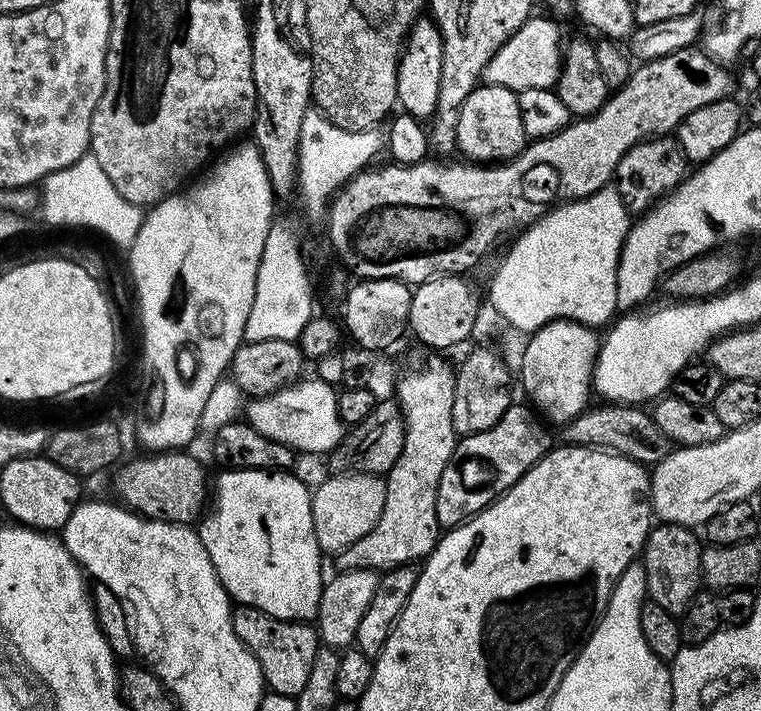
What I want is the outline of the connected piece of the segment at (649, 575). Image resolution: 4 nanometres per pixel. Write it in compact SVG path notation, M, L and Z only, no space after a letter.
M660 522L649 531L644 543L642 563L646 570L646 582L648 583L647 599L662 606L662 610L683 614L688 611L688 605L692 603L696 593L701 591L702 540L697 533L696 537L692 532L695 531L691 527L682 524Z

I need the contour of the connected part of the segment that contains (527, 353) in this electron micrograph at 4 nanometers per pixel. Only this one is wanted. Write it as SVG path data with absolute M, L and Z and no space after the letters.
M552 320L527 339L529 341L520 358L522 386L535 409L557 426L568 424L588 406L592 372L602 343L601 337L595 332L591 325L576 320Z

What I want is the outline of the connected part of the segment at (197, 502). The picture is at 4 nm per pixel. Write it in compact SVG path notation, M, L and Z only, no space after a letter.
M173 450L140 454L144 456L137 460L125 459L115 469L116 477L112 480L113 490L120 495L119 503L150 520L195 525L210 500L210 476L208 480L207 470L190 453L188 450Z

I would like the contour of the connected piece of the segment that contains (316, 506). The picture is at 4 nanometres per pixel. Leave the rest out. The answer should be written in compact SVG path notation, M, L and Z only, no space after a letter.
M341 472L327 478L312 492L312 517L321 553L335 554L354 546L362 534L374 530L374 522L382 518L382 506L386 506L386 480L361 472Z

